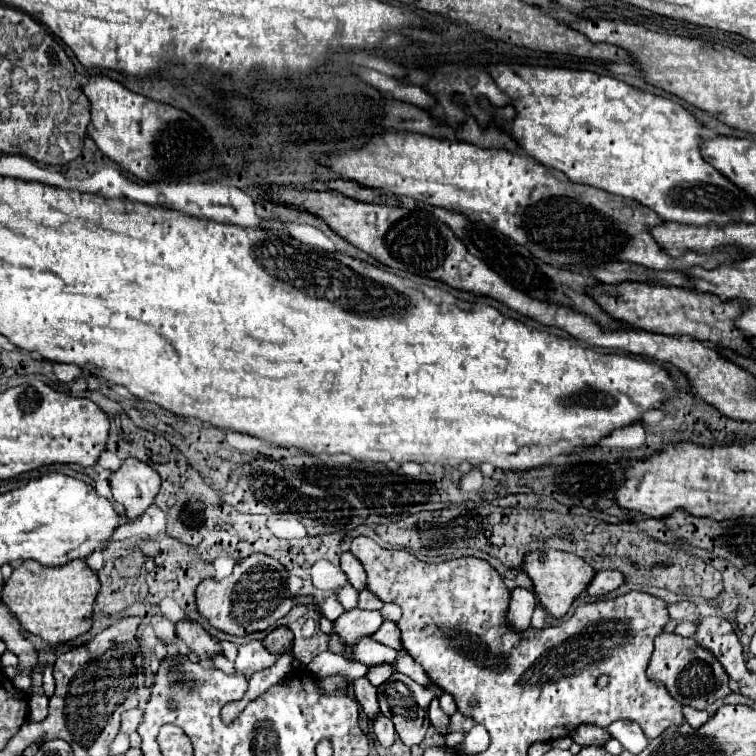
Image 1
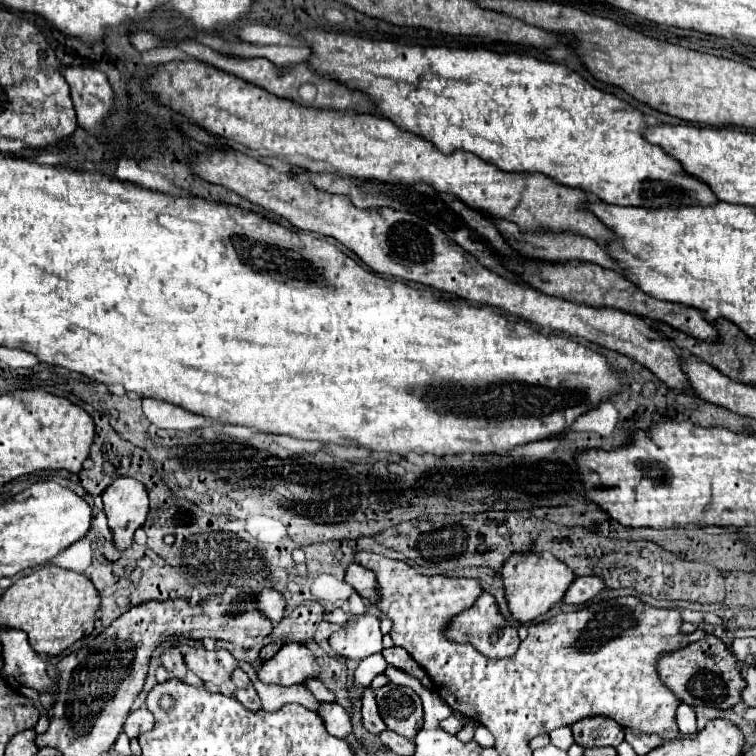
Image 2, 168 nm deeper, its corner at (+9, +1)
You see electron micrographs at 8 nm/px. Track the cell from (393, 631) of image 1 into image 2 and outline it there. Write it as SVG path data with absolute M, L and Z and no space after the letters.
M403 647L385 649L383 655L385 655L385 661L387 661L389 665L393 665L393 667L397 667L397 669L409 673L411 677L419 679L427 689L431 689L431 691L435 689L435 687L433 687L433 681L429 681L429 675L425 675L423 667L419 667L419 665L413 661L413 657L411 657Z

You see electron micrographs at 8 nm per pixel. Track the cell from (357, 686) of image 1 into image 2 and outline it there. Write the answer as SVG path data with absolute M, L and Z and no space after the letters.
M369 687L365 689L365 695L363 695L363 711L361 713L363 713L363 725L367 731L371 731L375 735L379 735L379 731L387 731L387 725L379 717L375 697L373 697L373 691Z

